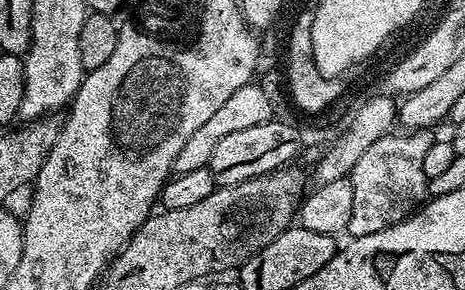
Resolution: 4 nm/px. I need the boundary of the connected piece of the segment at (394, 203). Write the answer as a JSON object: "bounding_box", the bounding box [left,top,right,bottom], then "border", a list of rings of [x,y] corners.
{"bounding_box":[348,130,433,237],"border":[[[411,130],[407,136],[388,134],[381,137],[353,166],[349,177],[353,186],[353,218],[349,218],[348,237],[377,234],[389,226],[406,220],[428,199],[427,175],[425,174],[425,150],[433,139],[427,130]]]}

